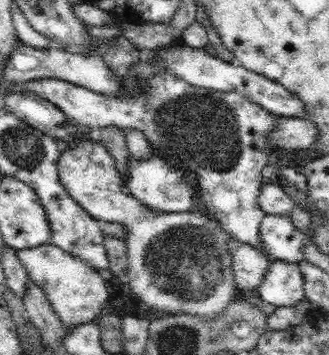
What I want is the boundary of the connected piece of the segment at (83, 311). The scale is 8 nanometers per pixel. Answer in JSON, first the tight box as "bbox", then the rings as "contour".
{"bbox":[16,243,110,329],"contour":[[[50,243],[32,249],[16,250],[16,256],[26,268],[29,279],[44,291],[63,325],[68,325],[71,329],[95,322],[101,316],[110,295],[104,272],[93,268],[81,257],[76,257]]]}

